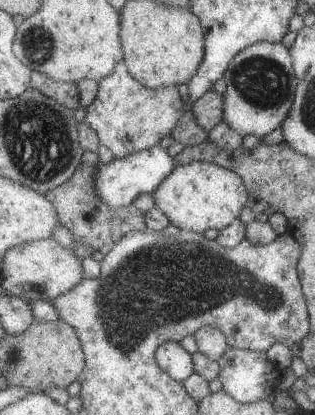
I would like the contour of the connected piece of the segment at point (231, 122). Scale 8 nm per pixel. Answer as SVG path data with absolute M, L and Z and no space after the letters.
M260 41L241 50L226 69L224 82L226 82L227 88L223 94L223 121L242 136L252 134L259 138L276 128L281 128L293 109L299 85L291 49L286 48L284 44L270 41Z

